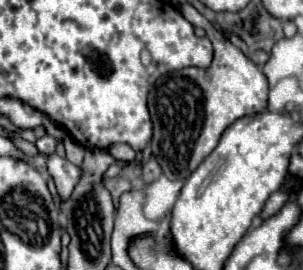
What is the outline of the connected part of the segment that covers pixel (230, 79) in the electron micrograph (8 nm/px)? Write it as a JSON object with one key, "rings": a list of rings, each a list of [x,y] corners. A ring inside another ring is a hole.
{"rings":[[[216,28],[208,34],[214,44],[214,60],[208,68],[182,68],[164,74],[148,94],[152,116],[152,156],[170,180],[186,180],[202,160],[218,146],[220,136],[242,116],[260,114],[268,104],[268,80],[240,48]]]}

